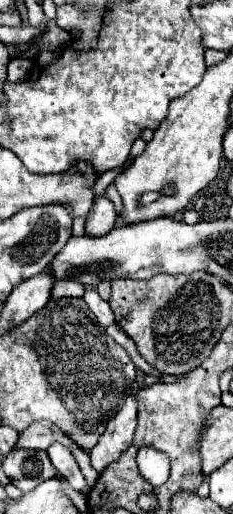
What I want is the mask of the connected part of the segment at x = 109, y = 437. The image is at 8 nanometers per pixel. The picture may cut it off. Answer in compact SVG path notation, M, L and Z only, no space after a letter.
M130 394L124 406L116 412L116 416L106 422L106 430L100 436L96 448L89 451L90 462L96 472L102 472L112 460L118 460L120 452L124 452L132 444L132 436L136 430L136 414L136 396Z

